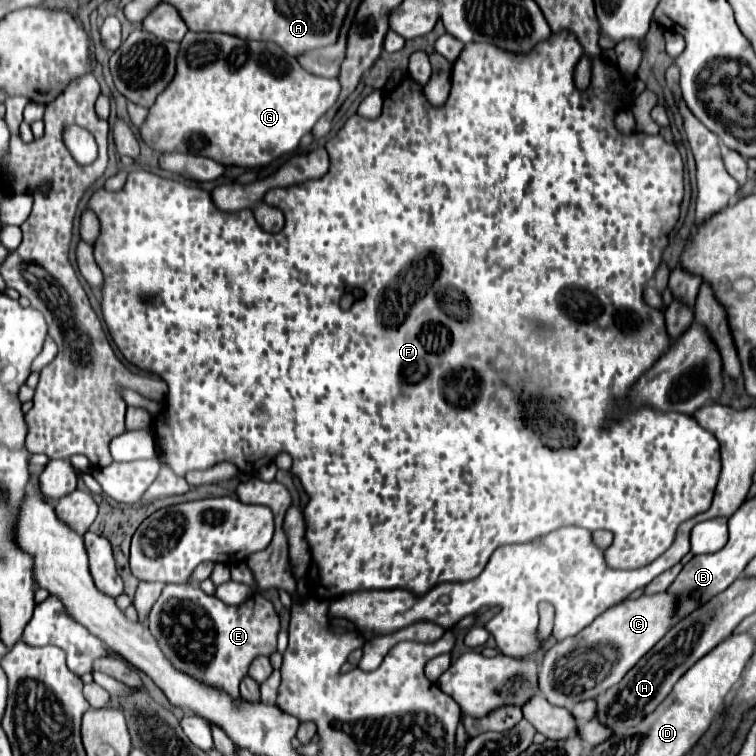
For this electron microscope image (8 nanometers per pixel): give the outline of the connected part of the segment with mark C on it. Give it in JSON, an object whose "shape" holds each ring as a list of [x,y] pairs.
{"shape":[[[667,592],[623,600],[605,610],[577,636],[551,646],[539,664],[539,692],[553,704],[571,708],[577,702],[593,700],[615,686],[637,664],[673,624],[675,604]]]}

